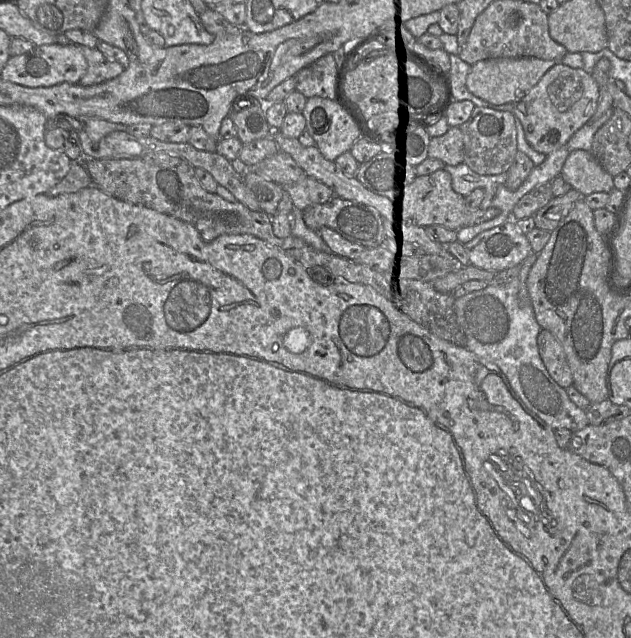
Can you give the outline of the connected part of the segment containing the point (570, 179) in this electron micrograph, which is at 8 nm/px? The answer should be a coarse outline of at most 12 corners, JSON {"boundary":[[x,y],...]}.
{"boundary":[[591,151],[570,152],[560,176],[584,196],[615,189]]}

